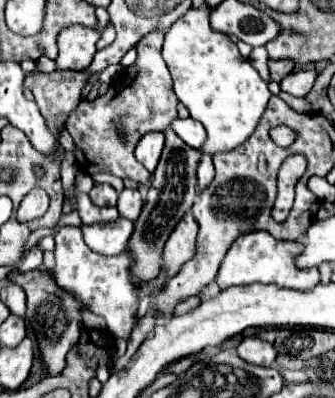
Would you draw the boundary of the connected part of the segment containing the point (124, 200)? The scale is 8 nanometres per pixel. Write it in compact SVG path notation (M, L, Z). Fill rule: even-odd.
M124 188L118 196L118 212L122 218L128 218L128 220L136 220L140 218L140 212L142 212L142 198L140 198L140 192L138 190L128 190Z

